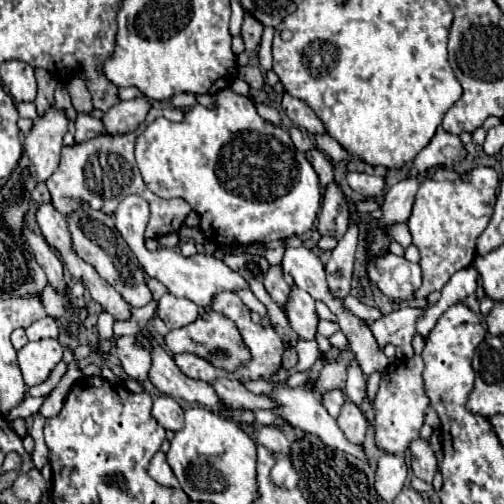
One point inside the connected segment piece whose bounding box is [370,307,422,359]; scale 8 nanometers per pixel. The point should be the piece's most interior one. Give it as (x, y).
(397, 327)

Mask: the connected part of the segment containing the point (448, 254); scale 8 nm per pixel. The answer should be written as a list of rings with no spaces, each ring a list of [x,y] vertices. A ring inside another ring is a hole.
[[[476,167],[460,173],[454,181],[424,179],[420,183],[412,215],[408,219],[414,245],[420,249],[422,267],[422,287],[416,293],[416,299],[428,297],[428,293],[442,289],[456,271],[472,265],[476,257],[474,243],[480,231],[488,225],[496,203],[496,189],[498,173],[490,167]]]

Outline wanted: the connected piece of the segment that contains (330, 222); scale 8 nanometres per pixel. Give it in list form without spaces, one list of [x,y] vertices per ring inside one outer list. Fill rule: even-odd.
[[[330,183],[326,187],[324,193],[324,201],[322,201],[322,211],[318,217],[318,229],[336,237],[342,237],[348,229],[350,223],[350,207],[348,207],[348,199],[344,195],[344,191],[340,189],[340,185]]]

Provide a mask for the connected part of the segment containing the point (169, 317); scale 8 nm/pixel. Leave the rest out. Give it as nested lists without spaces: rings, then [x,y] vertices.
[[[164,293],[158,299],[158,317],[166,323],[168,329],[184,327],[198,319],[198,305],[190,299],[178,299],[170,293]]]

